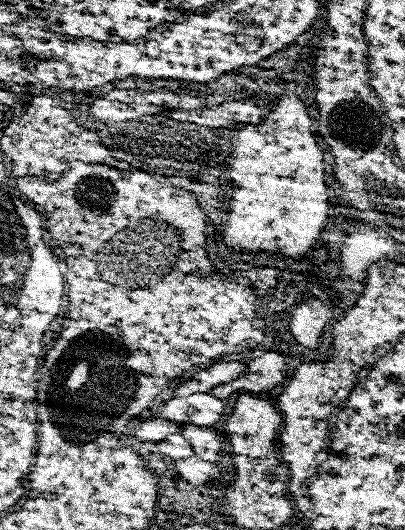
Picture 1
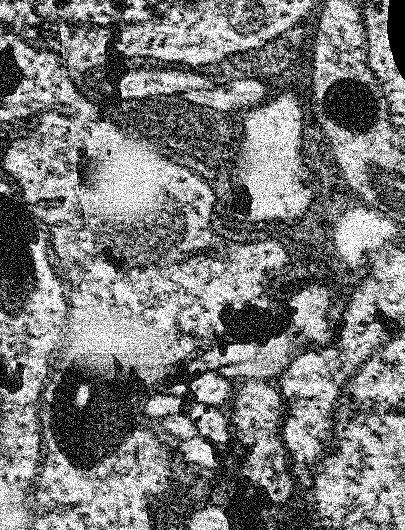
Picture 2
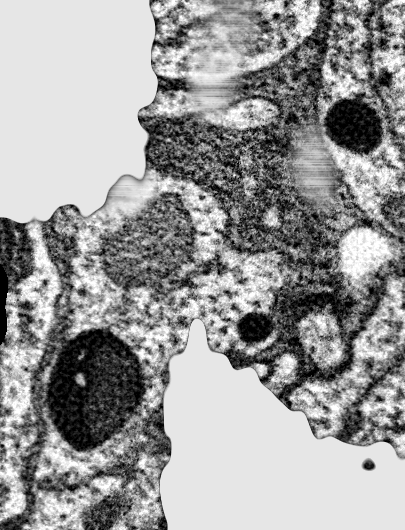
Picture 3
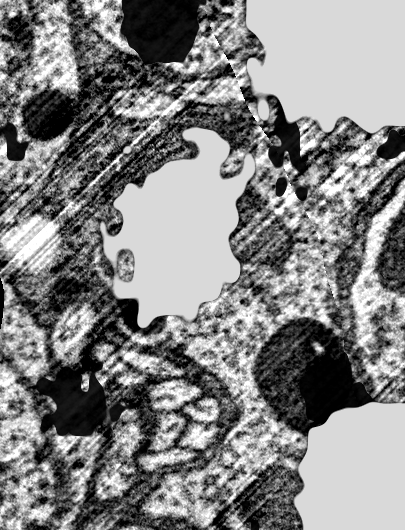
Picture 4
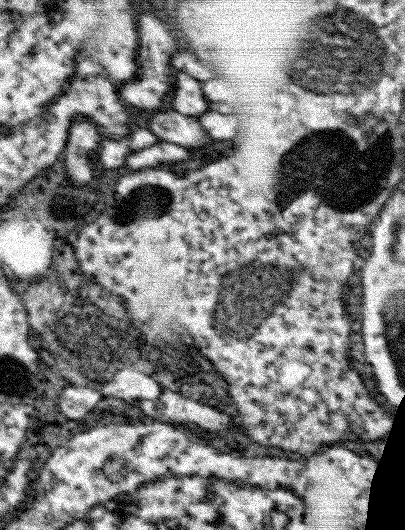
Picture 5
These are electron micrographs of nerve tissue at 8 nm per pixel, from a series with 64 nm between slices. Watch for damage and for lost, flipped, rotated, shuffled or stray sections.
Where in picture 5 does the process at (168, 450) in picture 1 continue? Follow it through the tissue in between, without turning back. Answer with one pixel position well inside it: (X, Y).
(224, 99)

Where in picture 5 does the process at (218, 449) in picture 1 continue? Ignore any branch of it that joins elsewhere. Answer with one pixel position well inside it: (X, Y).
(188, 99)

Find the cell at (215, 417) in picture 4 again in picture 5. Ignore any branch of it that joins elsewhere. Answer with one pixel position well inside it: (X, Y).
(223, 126)

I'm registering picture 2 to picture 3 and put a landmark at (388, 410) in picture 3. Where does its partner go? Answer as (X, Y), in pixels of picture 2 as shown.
(385, 390)

